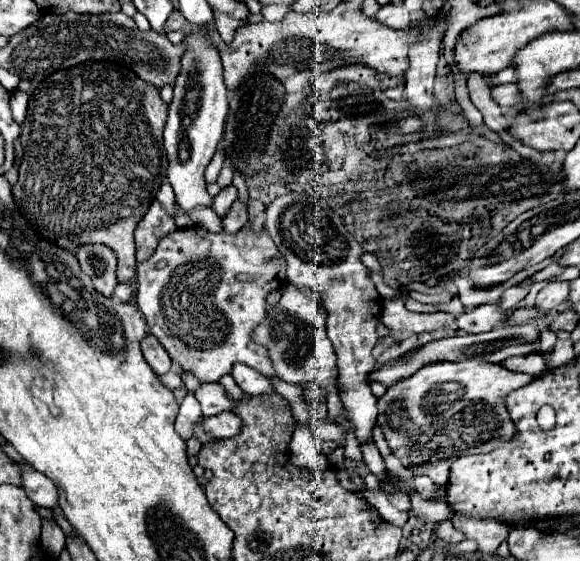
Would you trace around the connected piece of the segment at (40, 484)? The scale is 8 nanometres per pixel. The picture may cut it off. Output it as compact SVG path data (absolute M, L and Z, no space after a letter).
M23 469L23 489L31 501L39 507L49 507L49 509L59 509L59 489L55 483L45 477L39 471L33 469Z

